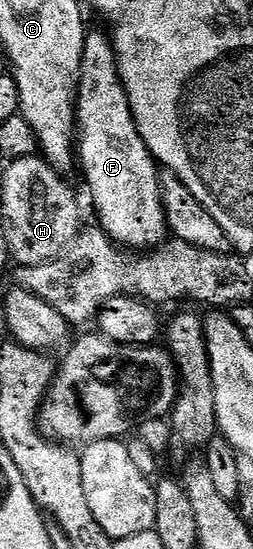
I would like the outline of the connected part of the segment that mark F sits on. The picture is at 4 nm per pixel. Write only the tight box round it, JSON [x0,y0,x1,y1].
[76,31,167,251]

